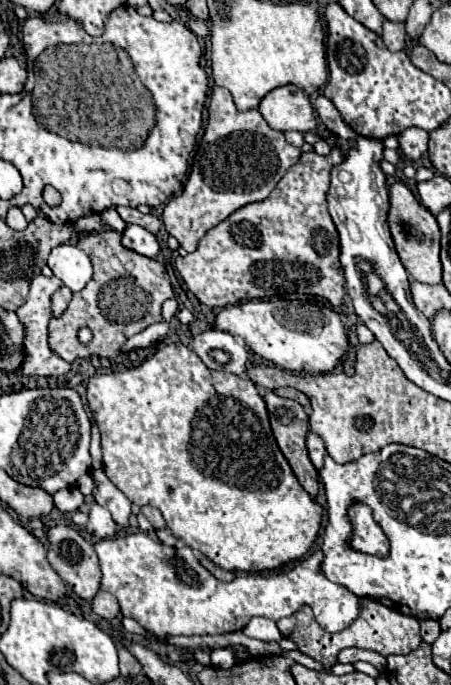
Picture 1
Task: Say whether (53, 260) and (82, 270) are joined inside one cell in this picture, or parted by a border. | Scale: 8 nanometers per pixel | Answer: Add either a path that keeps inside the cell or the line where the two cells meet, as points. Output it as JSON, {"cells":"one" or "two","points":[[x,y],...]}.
{"cells":"one","points":[[70,267]]}

